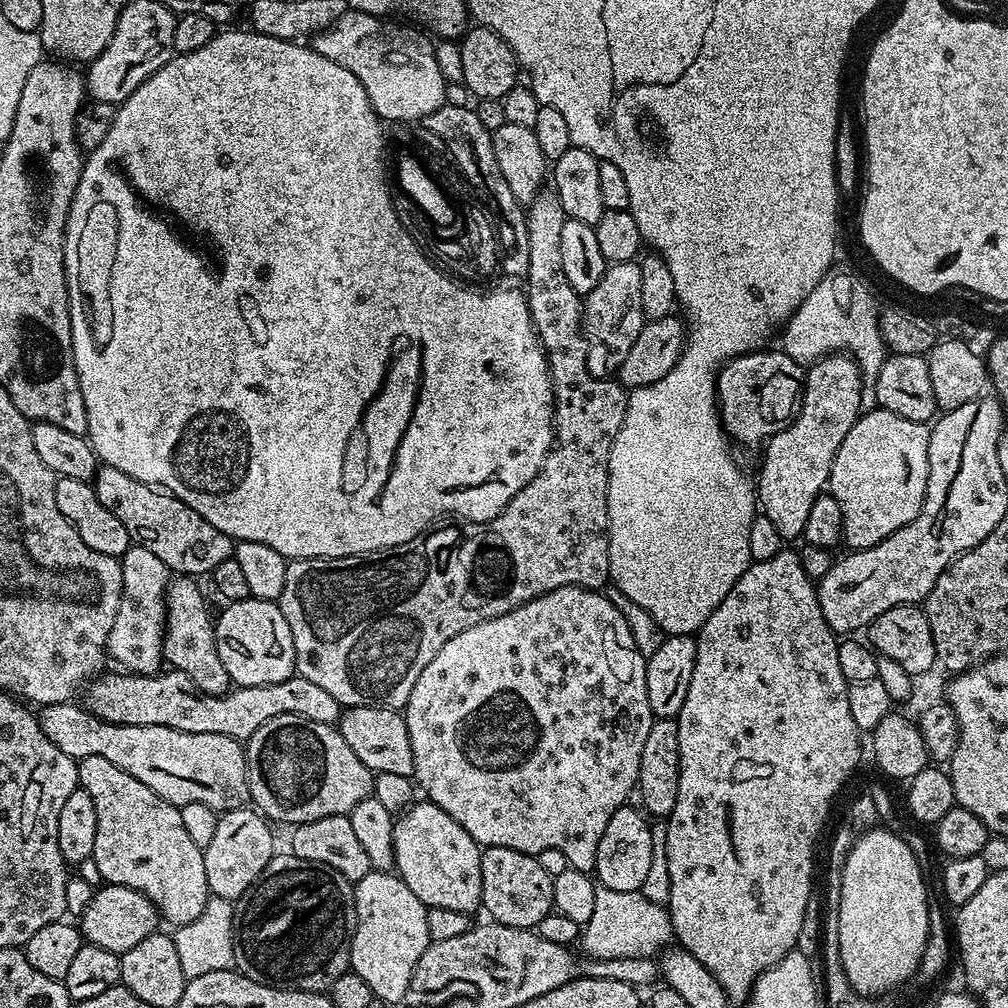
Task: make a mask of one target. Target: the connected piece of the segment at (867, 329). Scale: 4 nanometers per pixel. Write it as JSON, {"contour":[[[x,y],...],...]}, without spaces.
{"contour":[[[833,270],[818,282],[818,286],[814,286],[814,290],[810,290],[806,302],[798,306],[796,313],[784,325],[782,351],[802,366],[811,366],[833,353],[849,352],[860,365],[863,379],[875,381],[886,359],[880,314],[875,298],[854,273]]]}

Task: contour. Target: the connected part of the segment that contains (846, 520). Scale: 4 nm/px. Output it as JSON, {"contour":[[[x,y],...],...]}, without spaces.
{"contour":[[[879,406],[865,411],[850,427],[850,432],[834,454],[826,487],[838,506],[842,506],[842,540],[845,545],[849,544],[849,549],[874,547],[894,534],[894,530],[909,524],[922,510],[928,485],[929,431],[927,423],[910,422],[910,418],[902,418]]]}

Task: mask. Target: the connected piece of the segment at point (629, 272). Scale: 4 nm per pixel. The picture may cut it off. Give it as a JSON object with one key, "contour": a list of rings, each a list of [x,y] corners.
{"contour":[[[639,263],[608,264],[598,286],[594,286],[594,290],[586,293],[582,300],[582,324],[587,335],[593,341],[596,339],[598,343],[605,344],[616,358],[623,358],[630,346],[634,346],[634,338],[638,338],[645,323]]]}

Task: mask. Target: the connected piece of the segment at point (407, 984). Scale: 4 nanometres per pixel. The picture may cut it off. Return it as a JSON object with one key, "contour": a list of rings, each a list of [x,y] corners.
{"contour":[[[367,872],[361,880],[355,881],[354,884],[356,893],[354,894],[354,902],[356,903],[356,928],[352,931],[352,949],[350,950],[350,958],[352,963],[350,965],[351,971],[358,974],[358,978],[362,978],[362,982],[366,982],[366,986],[370,986],[373,997],[377,1001],[385,1000],[388,1004],[396,1004],[404,995],[409,995],[412,986],[412,975],[416,973],[418,962],[422,958],[422,954],[427,950],[428,945],[432,943],[430,938],[430,926],[426,926],[426,914],[428,907],[414,895],[414,890],[410,890],[410,886],[406,886],[406,882],[400,879],[399,875],[392,872]]]}

